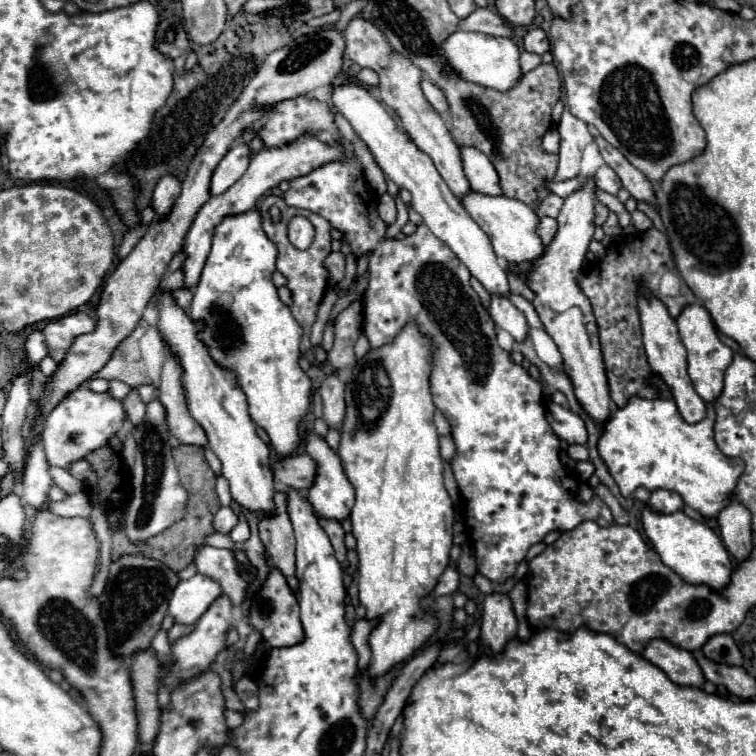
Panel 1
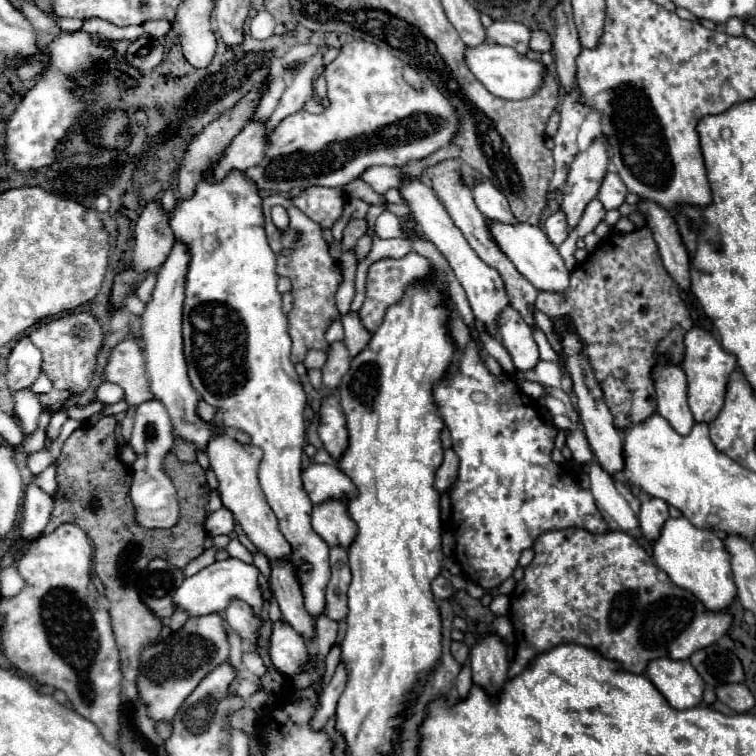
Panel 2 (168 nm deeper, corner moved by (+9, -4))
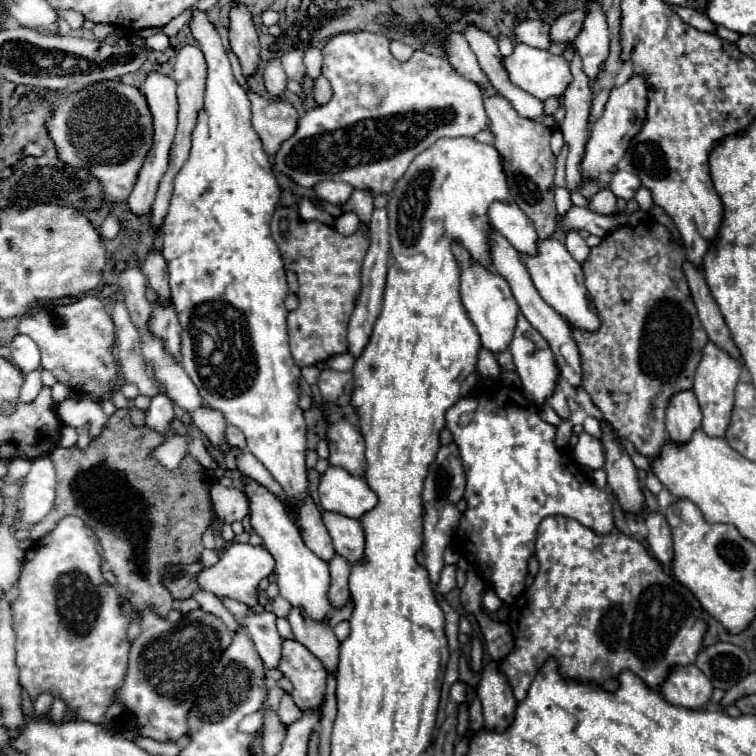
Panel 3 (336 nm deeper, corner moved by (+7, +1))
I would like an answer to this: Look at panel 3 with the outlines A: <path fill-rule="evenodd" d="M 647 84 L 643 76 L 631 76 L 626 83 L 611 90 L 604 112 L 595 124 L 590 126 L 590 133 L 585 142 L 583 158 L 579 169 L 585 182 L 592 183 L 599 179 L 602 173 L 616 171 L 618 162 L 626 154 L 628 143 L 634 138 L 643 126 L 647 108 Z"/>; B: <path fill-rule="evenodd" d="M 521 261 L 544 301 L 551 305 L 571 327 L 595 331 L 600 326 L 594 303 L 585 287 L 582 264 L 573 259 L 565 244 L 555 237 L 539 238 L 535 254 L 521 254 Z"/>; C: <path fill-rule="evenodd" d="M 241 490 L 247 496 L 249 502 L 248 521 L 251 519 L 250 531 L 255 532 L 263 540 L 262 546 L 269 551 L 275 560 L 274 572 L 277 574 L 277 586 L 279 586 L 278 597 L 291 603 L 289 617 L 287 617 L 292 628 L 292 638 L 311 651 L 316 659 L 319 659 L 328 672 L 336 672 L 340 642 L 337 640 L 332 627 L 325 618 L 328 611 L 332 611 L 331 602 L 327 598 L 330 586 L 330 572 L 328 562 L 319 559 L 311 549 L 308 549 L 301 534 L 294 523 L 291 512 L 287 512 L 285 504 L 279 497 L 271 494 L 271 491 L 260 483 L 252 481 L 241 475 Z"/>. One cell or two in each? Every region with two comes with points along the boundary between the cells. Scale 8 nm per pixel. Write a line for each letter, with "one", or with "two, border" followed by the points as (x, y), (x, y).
A: one
B: one
C: two, border (293, 606), (298, 606), (308, 616), (324, 622)

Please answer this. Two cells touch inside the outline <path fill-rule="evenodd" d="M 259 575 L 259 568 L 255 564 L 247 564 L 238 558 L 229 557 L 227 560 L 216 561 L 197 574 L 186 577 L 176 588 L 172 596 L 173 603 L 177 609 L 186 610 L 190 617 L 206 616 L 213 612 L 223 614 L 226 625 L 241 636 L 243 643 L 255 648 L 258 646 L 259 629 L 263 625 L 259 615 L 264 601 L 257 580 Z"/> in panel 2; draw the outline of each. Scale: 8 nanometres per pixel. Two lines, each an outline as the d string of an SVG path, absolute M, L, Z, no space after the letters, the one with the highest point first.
M229 557L227 560L216 561L197 574L186 577L183 583L176 588L172 596L173 603L177 609L186 610L190 617L206 616L213 612L223 614L232 600L241 600L242 603L249 604L254 612L260 614L264 599L261 597L257 580L259 575L259 568L255 564L247 564L238 558Z
M232 600L229 607L224 610L223 617L226 619L226 625L241 636L243 643L248 643L254 648L258 646L259 629L263 625L263 620L249 604L242 603L241 600Z

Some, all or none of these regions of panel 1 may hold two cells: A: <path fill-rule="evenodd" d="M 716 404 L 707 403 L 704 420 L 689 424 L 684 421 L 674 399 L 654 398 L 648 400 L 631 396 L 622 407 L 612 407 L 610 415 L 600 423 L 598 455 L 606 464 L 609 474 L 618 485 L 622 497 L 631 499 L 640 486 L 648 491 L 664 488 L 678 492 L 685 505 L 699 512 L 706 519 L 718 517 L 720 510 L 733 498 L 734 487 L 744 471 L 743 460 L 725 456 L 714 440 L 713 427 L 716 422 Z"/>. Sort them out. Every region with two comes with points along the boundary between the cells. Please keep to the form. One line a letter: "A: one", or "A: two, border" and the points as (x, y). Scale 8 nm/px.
A: one

